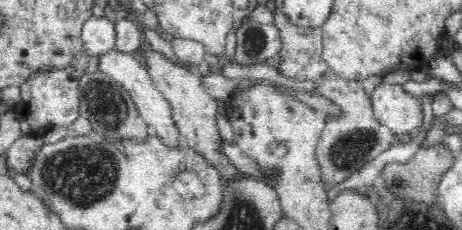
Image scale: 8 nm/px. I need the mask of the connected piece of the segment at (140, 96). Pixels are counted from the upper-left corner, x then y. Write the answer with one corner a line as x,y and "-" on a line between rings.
114,47
94,55
96,61
98,60
98,72
110,76
110,79
118,82
128,93
132,96
135,107
140,112
143,121
147,125
156,129
157,135
164,143
169,145
176,145
183,142
179,139
179,133
174,128
176,124
170,115
170,104
164,100
162,94
156,90
156,86
150,81
150,76
147,74
146,68
142,65
140,57
135,53
126,53

